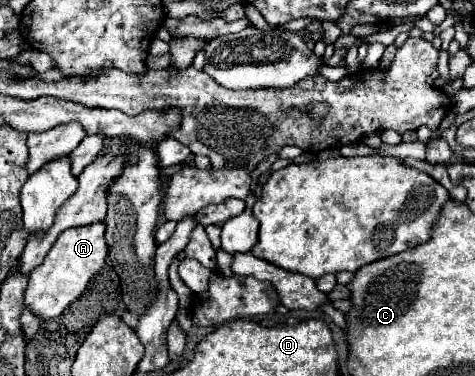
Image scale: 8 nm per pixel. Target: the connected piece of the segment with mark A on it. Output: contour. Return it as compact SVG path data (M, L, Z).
M102 223L66 229L64 233L60 233L58 241L48 251L42 265L38 265L38 269L30 273L28 287L24 291L24 309L30 309L42 321L58 317L72 301L76 301L82 295L88 281L106 263L106 255L108 255L108 245L104 239Z

